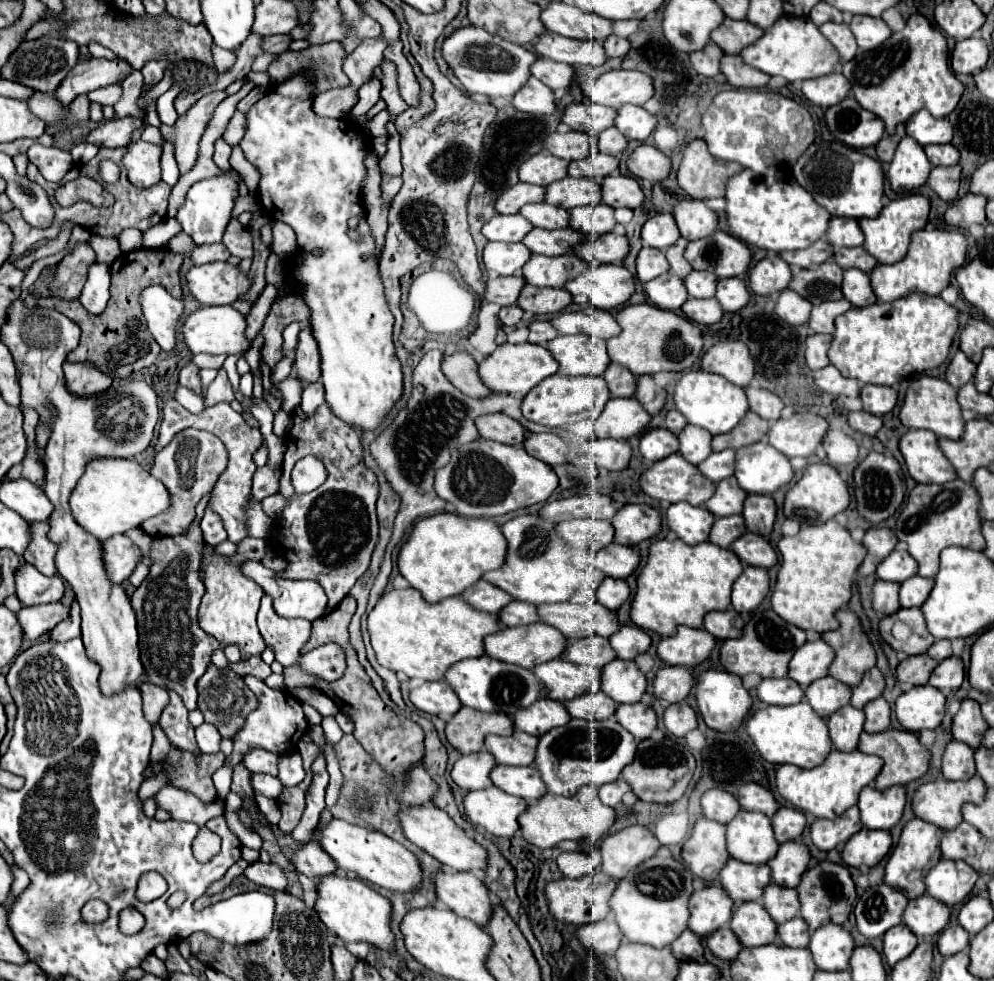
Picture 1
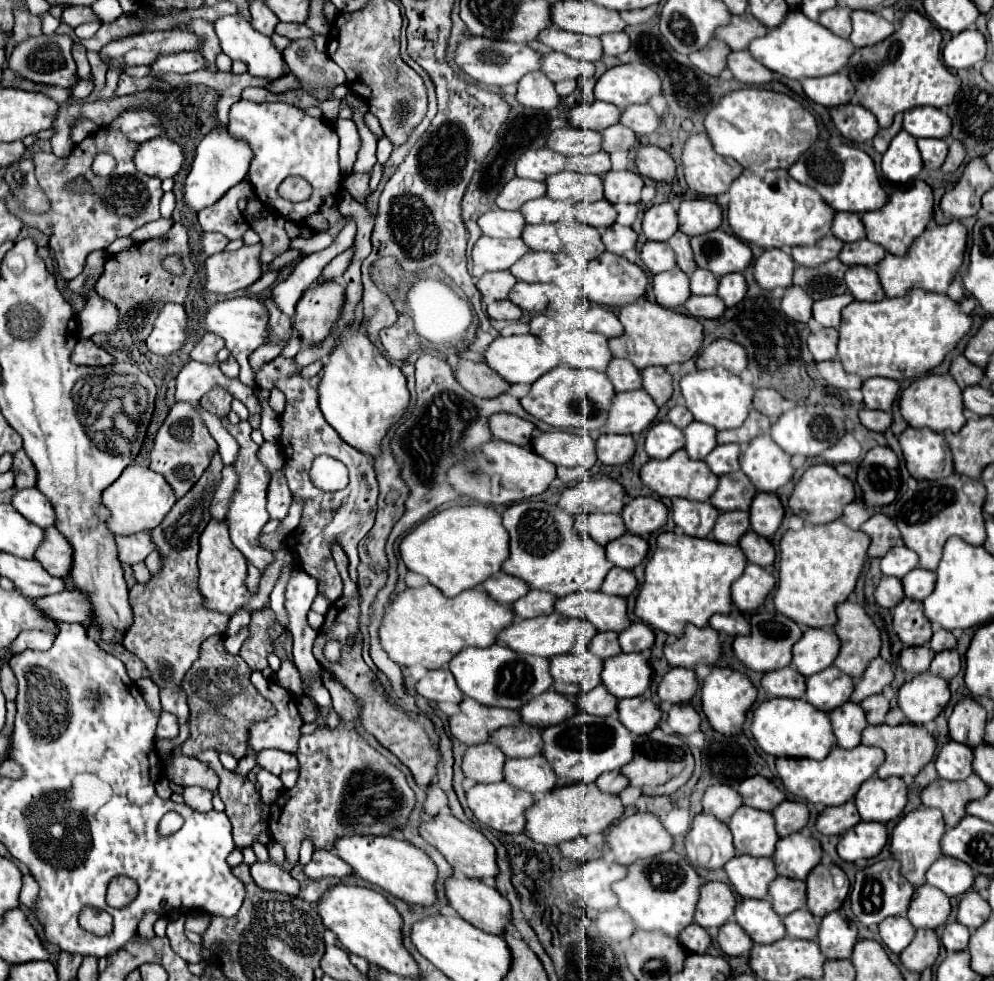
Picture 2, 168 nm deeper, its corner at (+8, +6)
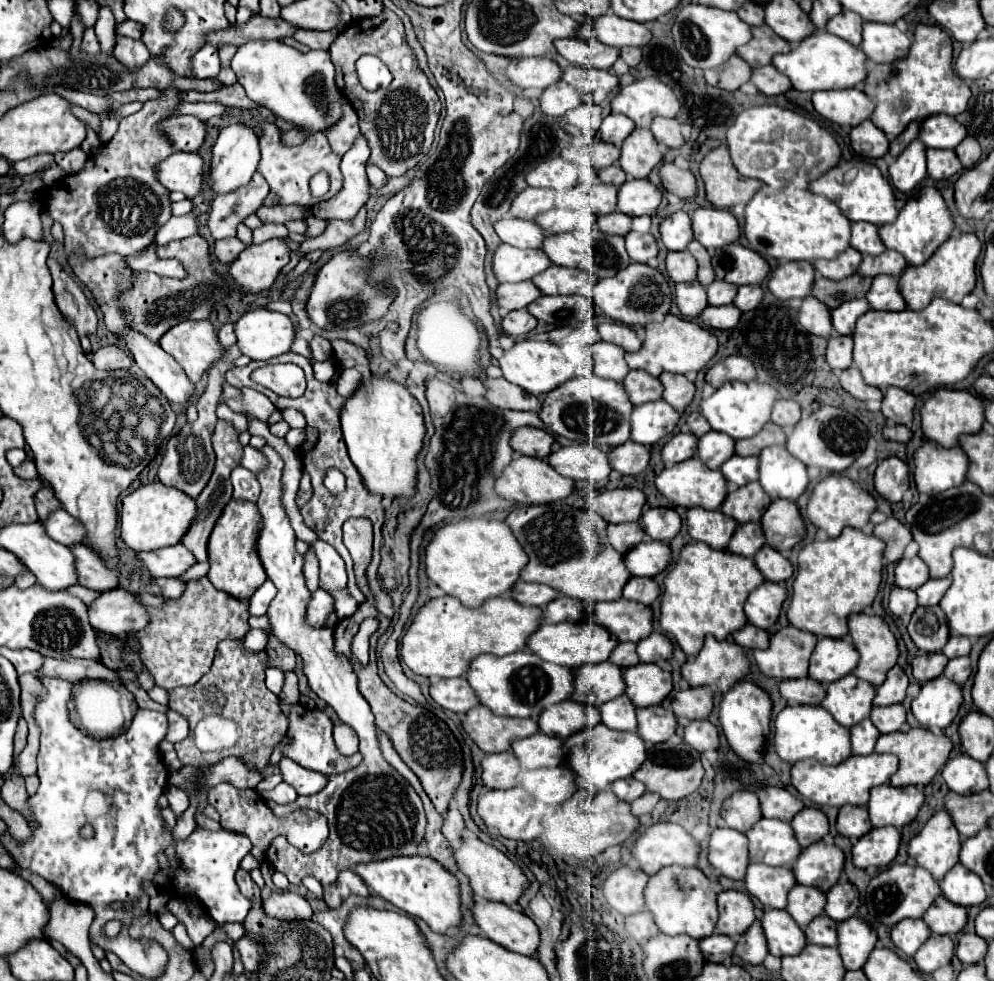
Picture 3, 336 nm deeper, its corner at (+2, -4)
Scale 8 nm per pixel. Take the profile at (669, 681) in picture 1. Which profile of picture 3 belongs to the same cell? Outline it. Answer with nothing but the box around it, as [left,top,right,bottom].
[671,687,713,719]

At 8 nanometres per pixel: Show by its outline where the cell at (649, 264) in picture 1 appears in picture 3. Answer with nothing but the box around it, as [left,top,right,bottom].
[665,251,697,283]

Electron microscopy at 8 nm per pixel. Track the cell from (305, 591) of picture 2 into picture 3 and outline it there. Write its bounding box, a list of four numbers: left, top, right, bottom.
[307,589,333,627]

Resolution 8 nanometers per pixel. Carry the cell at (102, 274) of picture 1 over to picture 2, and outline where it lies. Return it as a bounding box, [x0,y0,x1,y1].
[77,279,119,339]

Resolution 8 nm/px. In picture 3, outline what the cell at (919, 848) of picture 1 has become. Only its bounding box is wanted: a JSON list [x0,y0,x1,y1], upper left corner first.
[907,811,959,883]

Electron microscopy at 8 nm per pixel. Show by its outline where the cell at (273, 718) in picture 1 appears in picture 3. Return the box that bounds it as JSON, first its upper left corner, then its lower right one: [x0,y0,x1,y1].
[281,703,361,775]

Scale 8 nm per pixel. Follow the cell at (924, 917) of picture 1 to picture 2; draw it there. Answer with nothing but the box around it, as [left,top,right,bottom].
[907,883,949,929]

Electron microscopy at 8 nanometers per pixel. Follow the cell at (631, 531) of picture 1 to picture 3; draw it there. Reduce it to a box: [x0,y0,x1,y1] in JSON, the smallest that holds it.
[641,507,681,541]

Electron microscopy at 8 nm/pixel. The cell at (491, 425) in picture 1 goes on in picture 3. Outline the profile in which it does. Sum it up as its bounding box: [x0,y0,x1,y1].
[509,427,555,459]

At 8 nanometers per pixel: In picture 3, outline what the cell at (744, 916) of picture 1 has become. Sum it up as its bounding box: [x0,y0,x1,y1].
[761,909,807,957]

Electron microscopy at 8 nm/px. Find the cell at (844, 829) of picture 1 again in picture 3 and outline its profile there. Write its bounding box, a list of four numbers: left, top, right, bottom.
[835,807,871,839]

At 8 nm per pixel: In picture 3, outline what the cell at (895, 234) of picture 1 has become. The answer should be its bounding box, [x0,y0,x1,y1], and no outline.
[879,187,953,265]

